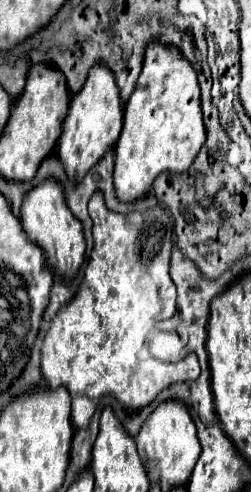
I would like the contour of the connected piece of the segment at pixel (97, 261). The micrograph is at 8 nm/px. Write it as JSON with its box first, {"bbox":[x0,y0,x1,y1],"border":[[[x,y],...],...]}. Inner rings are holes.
{"bbox":[42,191,178,429],"border":[[[96,191],[88,203],[88,211],[90,211],[90,217],[94,221],[94,249],[90,253],[90,261],[86,265],[86,271],[84,271],[84,281],[80,285],[80,291],[76,293],[76,297],[58,311],[58,315],[54,317],[52,321],[52,327],[46,335],[46,341],[44,341],[44,347],[42,347],[42,375],[46,379],[46,385],[50,389],[56,389],[56,387],[66,387],[72,395],[72,421],[78,429],[86,429],[88,423],[90,423],[90,417],[94,415],[96,407],[98,407],[98,401],[104,397],[104,395],[114,395],[118,397],[118,401],[122,403],[124,409],[130,409],[130,411],[136,411],[136,409],[142,409],[146,405],[150,405],[154,401],[154,397],[166,389],[168,385],[172,383],[178,383],[178,381],[172,381],[172,379],[156,379],[156,369],[152,369],[152,355],[146,347],[146,341],[148,341],[148,333],[152,331],[154,323],[160,321],[160,319],[168,319],[174,315],[176,311],[176,287],[172,285],[172,279],[170,279],[170,273],[168,273],[168,265],[170,265],[170,253],[172,253],[172,219],[170,215],[166,213],[166,209],[162,207],[154,207],[154,209],[146,209],[146,211],[132,211],[128,215],[122,215],[122,213],[116,213],[116,211],[110,211],[104,203],[104,197],[100,195],[100,191]]]}

